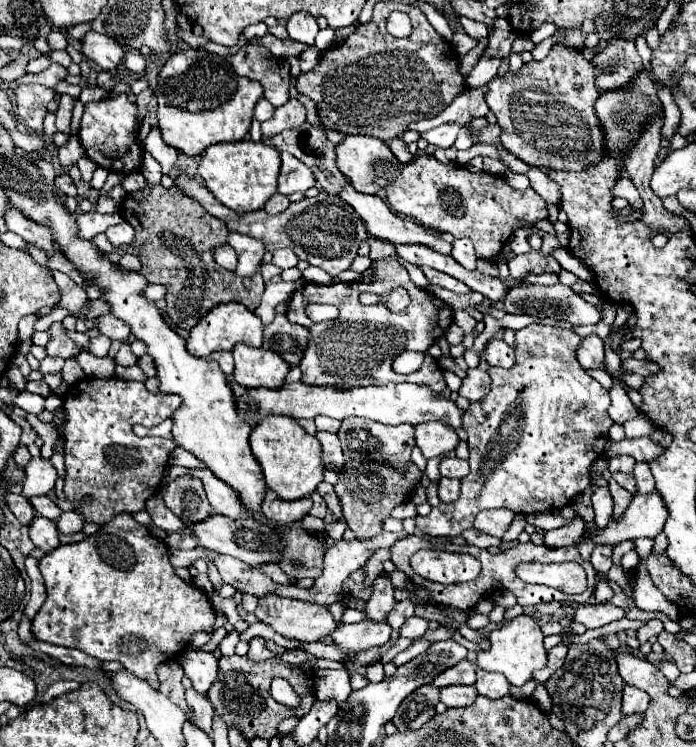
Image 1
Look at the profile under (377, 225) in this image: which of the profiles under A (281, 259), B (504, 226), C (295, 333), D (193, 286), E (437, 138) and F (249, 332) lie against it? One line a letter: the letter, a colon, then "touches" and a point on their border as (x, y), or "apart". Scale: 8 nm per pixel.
A: apart
B: touches (422, 225)
C: apart
D: apart
E: apart
F: apart

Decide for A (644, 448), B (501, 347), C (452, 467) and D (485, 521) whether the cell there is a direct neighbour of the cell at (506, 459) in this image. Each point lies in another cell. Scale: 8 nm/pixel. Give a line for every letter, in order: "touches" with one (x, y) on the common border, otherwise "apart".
A: touches (604, 448)
B: touches (505, 367)
C: touches (469, 470)
D: touches (491, 508)

